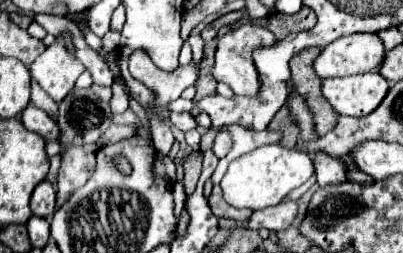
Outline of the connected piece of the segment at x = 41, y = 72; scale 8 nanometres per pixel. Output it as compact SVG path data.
M54 40L32 64L32 78L54 102L64 100L82 72L84 66L68 54L62 40Z

